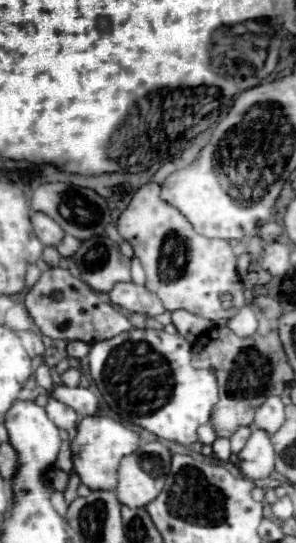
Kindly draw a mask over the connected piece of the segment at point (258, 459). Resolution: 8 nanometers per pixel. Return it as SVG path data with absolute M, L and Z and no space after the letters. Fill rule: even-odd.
M252 429L252 435L238 457L240 457L238 467L244 477L248 479L270 477L274 473L274 461L276 461L270 433L266 433L264 429Z

